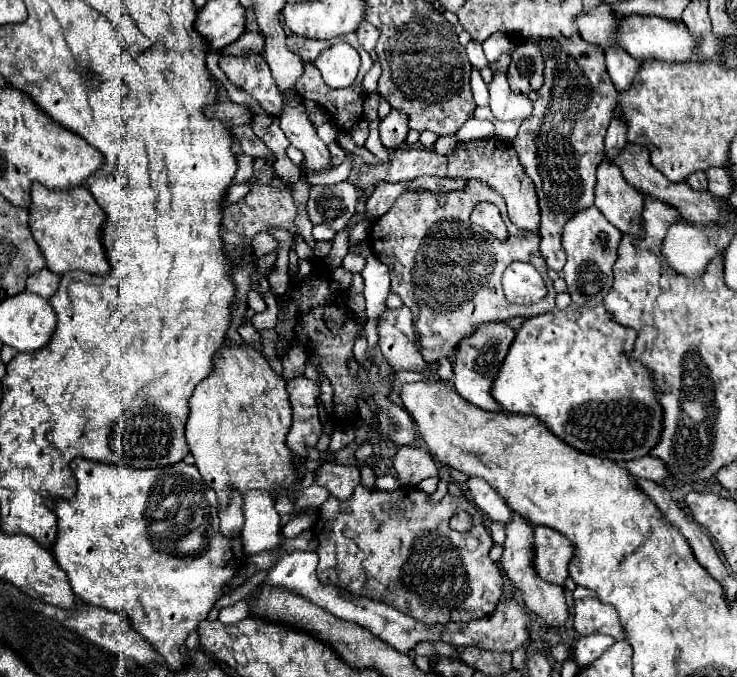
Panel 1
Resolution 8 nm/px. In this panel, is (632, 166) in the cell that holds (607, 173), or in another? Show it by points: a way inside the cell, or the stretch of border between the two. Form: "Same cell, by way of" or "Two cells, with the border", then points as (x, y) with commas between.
Two cells, with the border (614, 163), (623, 171), (625, 180), (640, 193), (646, 194), (646, 196)

